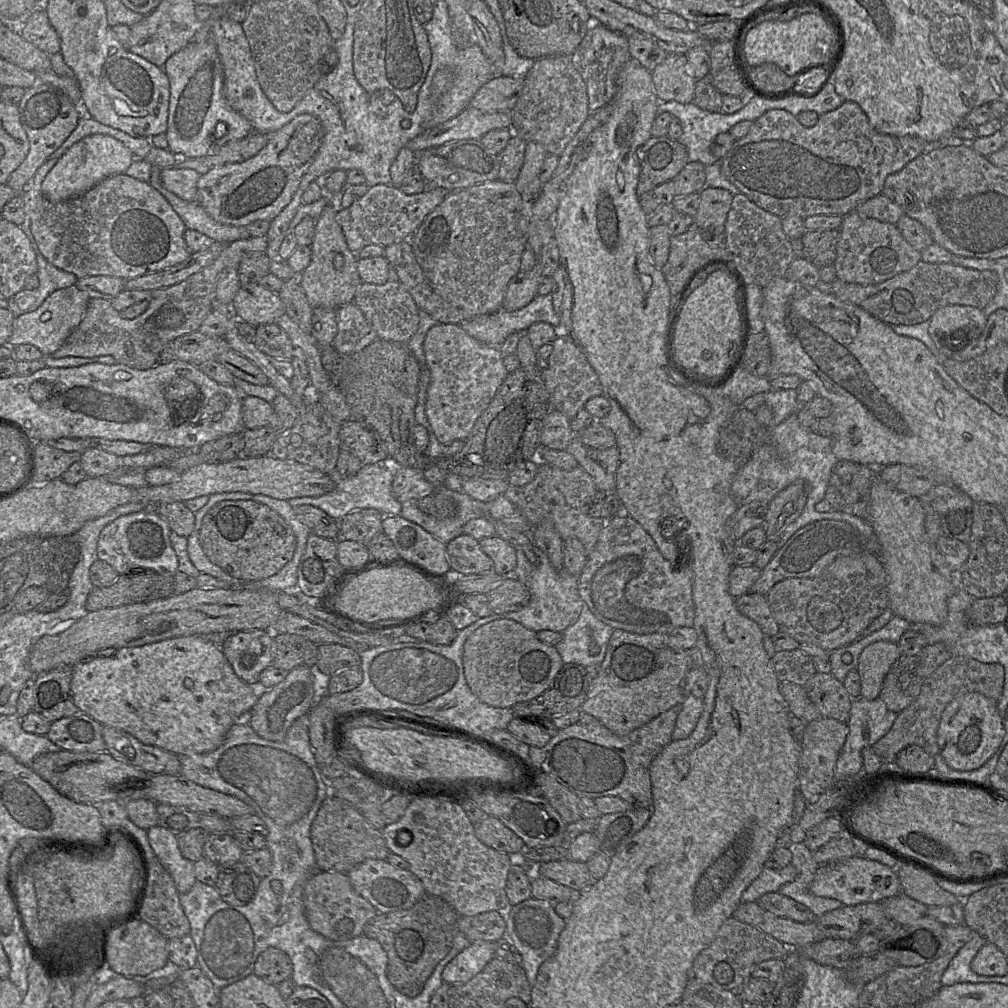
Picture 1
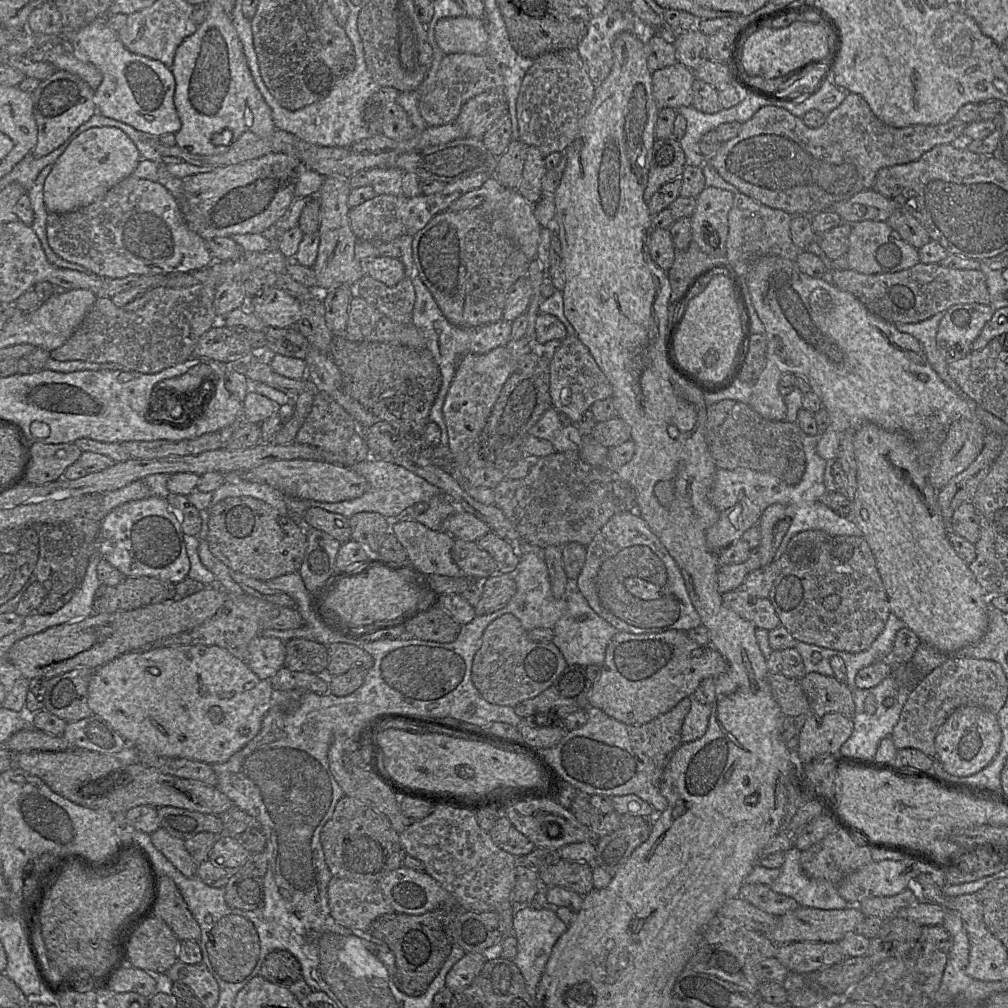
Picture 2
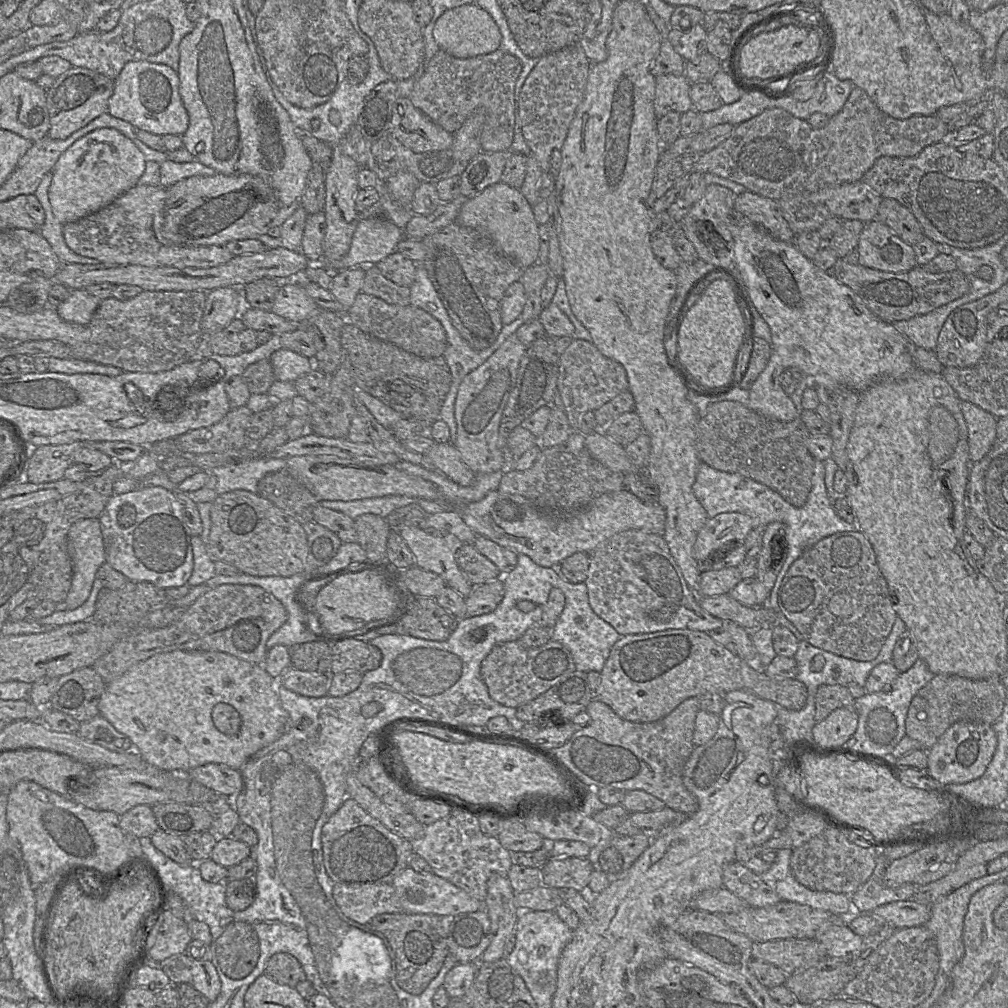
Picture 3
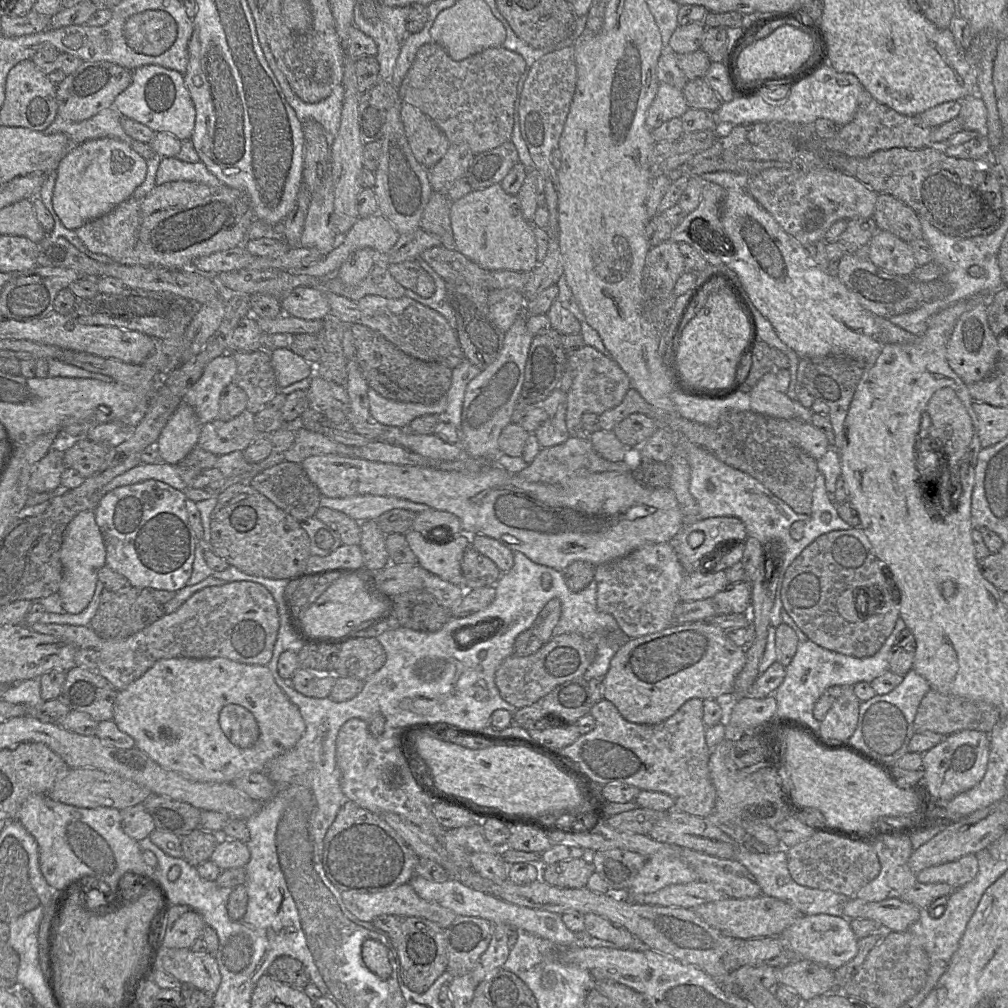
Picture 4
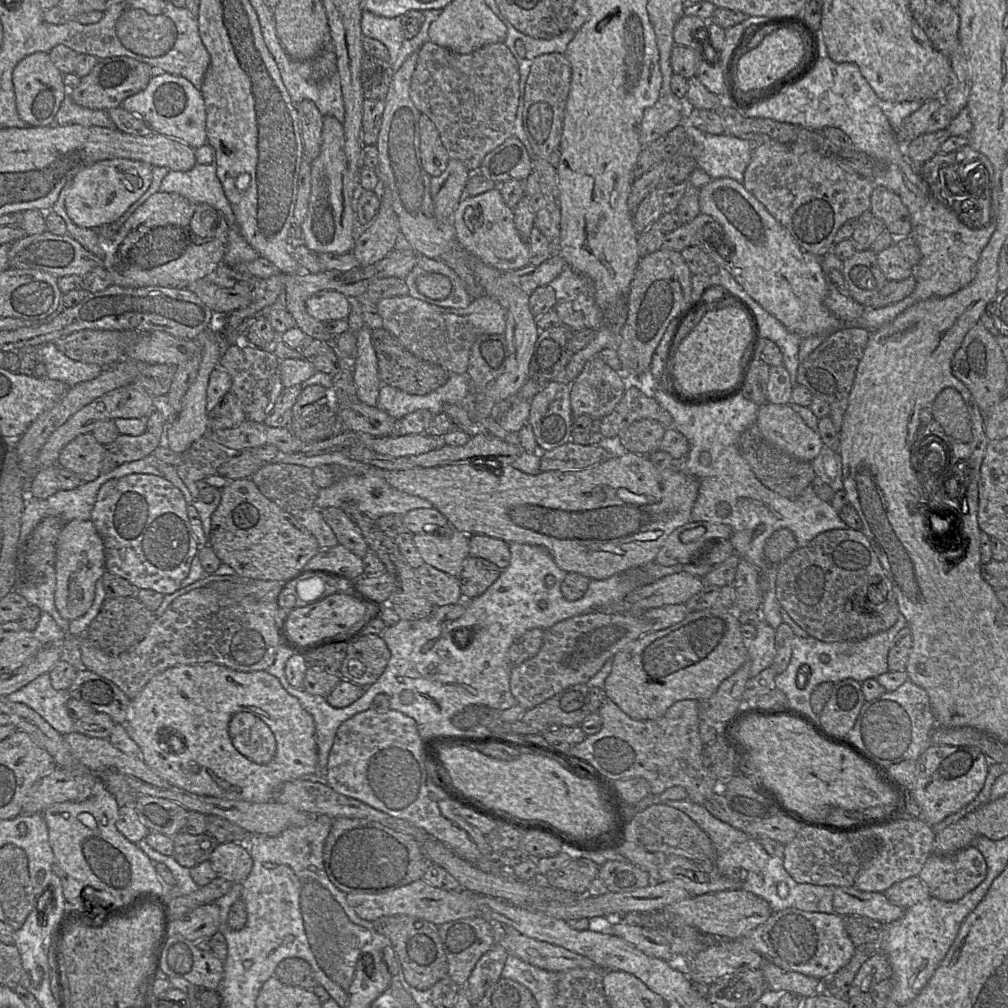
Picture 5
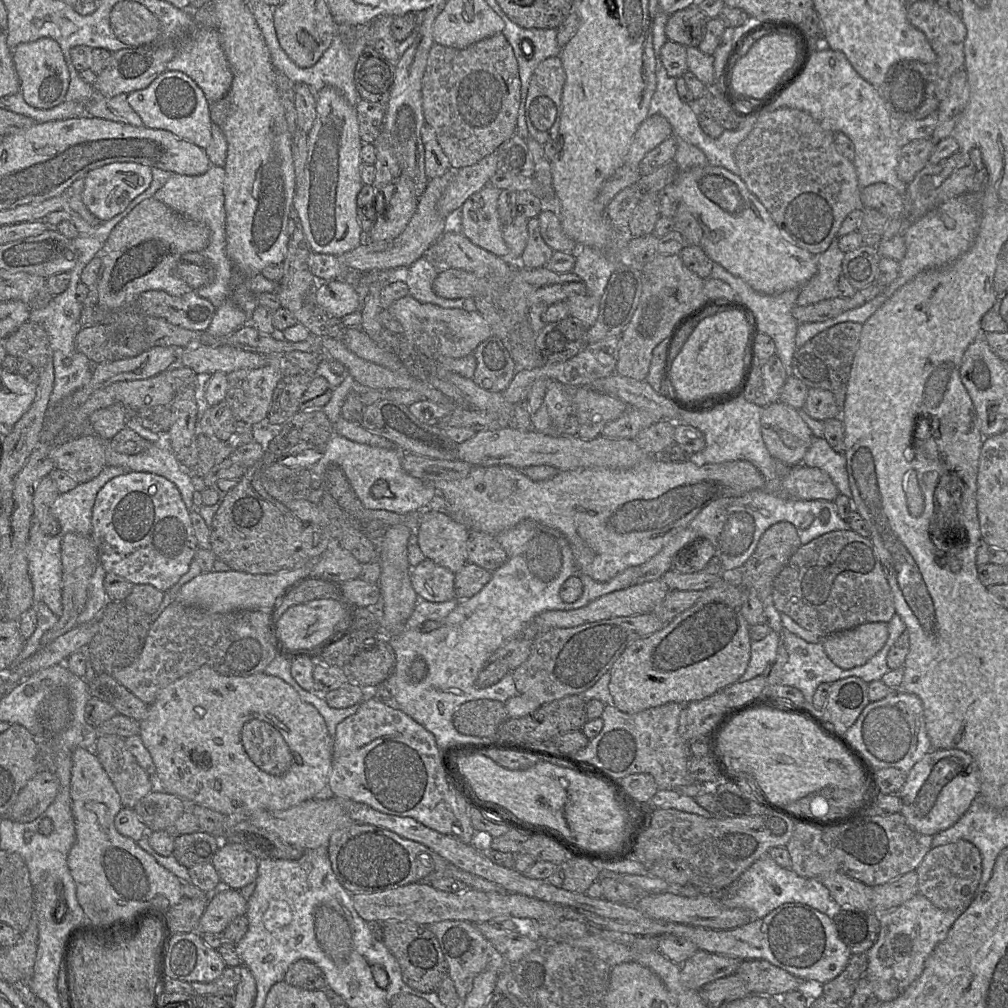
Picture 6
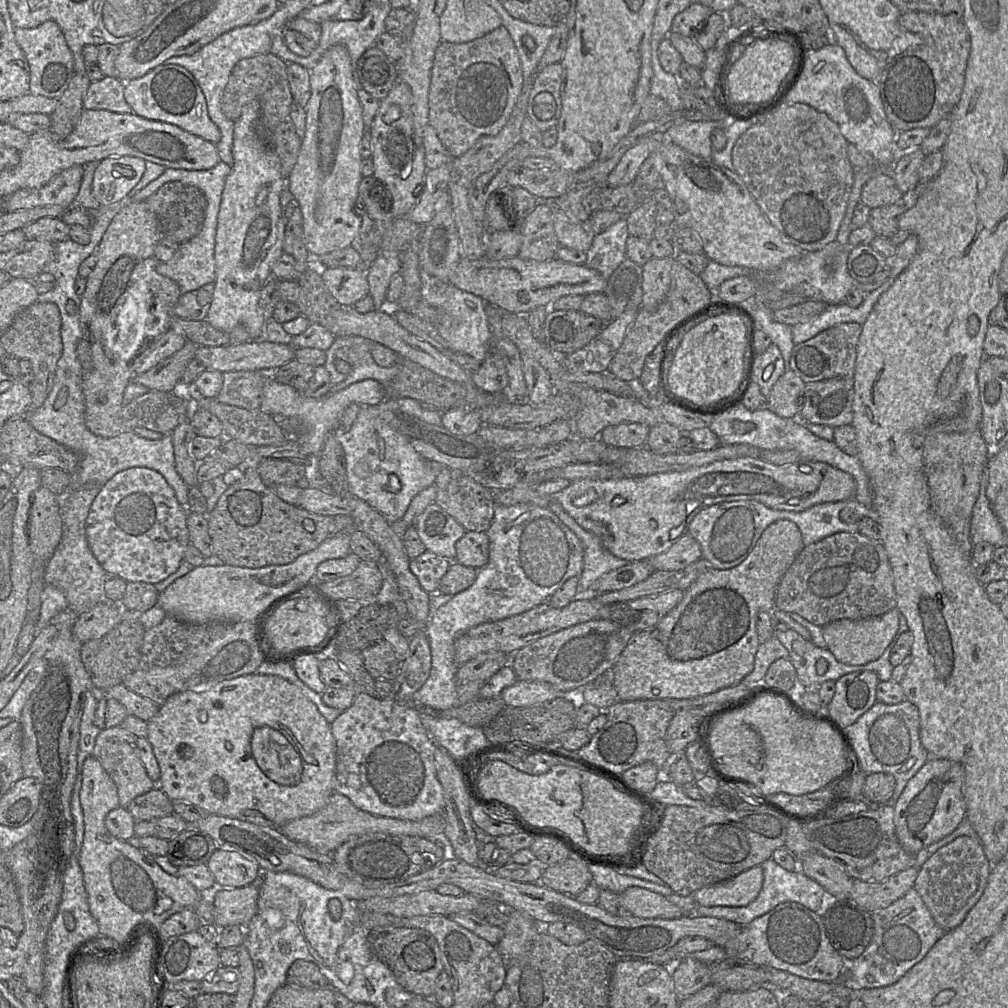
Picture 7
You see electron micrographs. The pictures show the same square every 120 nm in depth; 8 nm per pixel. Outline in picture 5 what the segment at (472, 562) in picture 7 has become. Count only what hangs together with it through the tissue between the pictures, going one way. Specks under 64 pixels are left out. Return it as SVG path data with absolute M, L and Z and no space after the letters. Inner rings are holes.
M483 534L469 536L469 554L483 558L495 564L500 570L506 569L510 564L511 552L509 544L502 539Z

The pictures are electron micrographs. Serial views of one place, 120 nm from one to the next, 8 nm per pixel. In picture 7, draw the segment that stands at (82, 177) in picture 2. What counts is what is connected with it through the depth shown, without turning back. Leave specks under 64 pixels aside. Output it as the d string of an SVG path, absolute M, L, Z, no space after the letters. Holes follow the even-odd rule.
M115 156L99 161L94 172L92 196L100 206L122 200L145 172L145 161L132 156Z

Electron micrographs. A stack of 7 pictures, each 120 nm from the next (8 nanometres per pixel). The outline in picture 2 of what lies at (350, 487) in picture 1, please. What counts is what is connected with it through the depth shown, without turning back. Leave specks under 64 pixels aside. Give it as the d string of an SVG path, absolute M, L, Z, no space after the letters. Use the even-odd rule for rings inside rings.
M369 457L363 462L347 465L367 480L368 488L365 493L358 498L335 503L310 501L310 507L318 507L331 513L340 514L347 519L360 512L375 512L393 521L406 508L418 502L429 503L434 496L442 493L437 486L393 462Z

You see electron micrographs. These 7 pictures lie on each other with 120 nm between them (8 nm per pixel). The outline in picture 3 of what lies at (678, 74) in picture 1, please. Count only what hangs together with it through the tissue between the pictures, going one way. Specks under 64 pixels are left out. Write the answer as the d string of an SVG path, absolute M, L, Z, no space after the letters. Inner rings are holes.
M661 74L655 77L654 113L657 120L671 111L683 114L693 109L690 85L684 74Z

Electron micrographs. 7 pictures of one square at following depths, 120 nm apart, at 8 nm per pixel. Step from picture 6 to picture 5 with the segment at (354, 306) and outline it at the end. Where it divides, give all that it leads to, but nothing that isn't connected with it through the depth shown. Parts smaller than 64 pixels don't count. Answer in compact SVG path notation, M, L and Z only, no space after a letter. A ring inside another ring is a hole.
M333 290L318 291L306 301L306 310L318 321L347 319L351 301L344 294Z

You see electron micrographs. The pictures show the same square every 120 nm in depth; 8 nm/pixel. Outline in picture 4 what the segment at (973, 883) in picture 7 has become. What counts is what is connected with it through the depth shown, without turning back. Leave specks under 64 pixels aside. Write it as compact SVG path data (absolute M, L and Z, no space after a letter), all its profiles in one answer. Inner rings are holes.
M967 854L957 860L923 869L916 874L917 882L947 883L955 889L970 882L978 873L976 854Z

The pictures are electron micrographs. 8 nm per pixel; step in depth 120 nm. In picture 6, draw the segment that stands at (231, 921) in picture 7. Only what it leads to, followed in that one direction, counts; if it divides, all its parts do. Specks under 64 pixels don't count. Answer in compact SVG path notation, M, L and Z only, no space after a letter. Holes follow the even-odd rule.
M220 888L211 894L199 920L197 932L222 934L231 921L246 914L247 901L239 890Z

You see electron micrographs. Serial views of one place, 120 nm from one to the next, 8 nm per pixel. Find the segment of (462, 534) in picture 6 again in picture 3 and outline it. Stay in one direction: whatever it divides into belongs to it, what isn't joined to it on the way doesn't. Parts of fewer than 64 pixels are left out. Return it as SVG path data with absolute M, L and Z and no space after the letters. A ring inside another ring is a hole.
M419 526L405 527L399 535L415 558L415 566L438 574L460 595L467 597L473 590L464 572L456 562L455 554L463 545L456 536L449 533L433 535Z

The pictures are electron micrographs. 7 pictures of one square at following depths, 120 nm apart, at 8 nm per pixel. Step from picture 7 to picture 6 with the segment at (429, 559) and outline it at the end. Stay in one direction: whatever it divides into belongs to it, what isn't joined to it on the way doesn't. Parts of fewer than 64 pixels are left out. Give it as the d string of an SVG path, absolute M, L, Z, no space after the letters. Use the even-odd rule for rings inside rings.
M425 559L411 568L411 582L419 599L442 603L455 598L455 573Z

